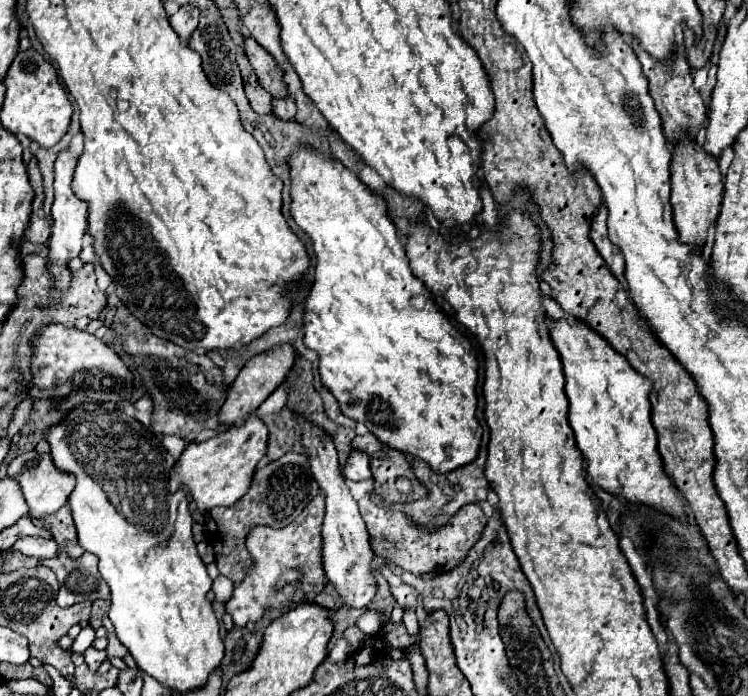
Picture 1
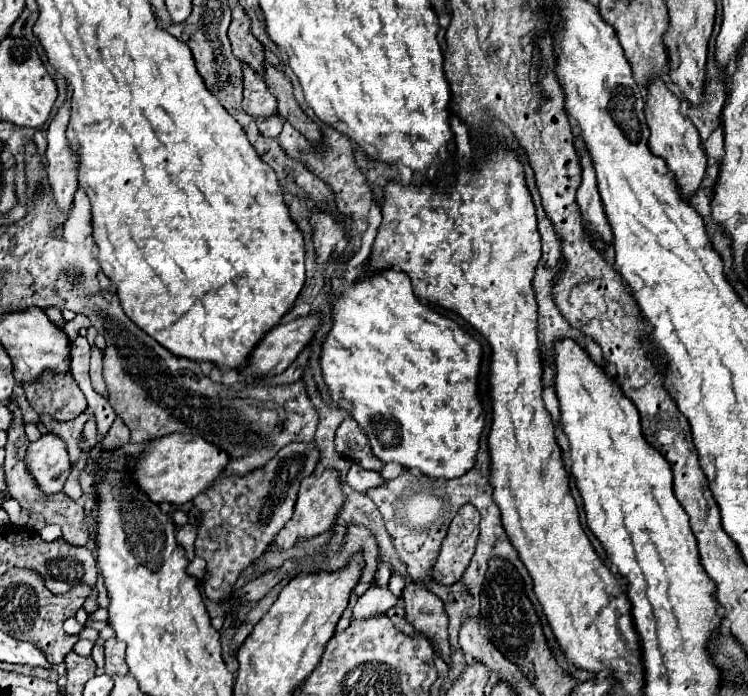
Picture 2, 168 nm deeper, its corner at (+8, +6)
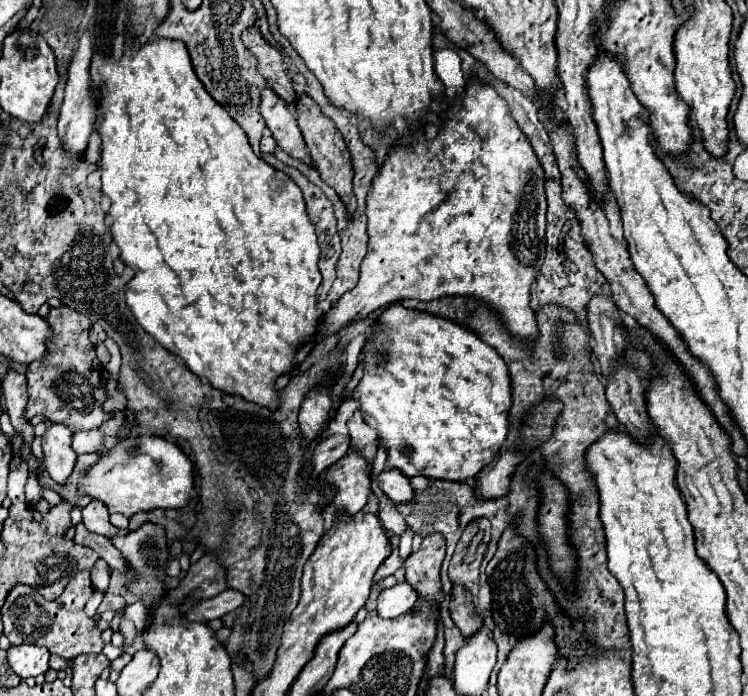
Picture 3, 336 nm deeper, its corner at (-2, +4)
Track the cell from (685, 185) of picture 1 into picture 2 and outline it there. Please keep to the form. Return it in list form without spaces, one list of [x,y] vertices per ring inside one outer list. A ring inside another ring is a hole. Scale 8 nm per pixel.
[[[654,76],[654,80],[650,80],[650,84],[648,84],[648,98],[646,98],[646,120],[648,120],[648,128],[650,128],[648,146],[650,146],[650,150],[656,156],[662,156],[666,160],[668,168],[676,176],[676,182],[680,184],[682,196],[688,200],[688,196],[698,190],[698,186],[700,186],[700,182],[704,178],[706,154],[702,150],[698,130],[682,114],[682,106],[680,104],[682,104],[680,98],[672,90],[668,90],[666,82],[662,82],[656,76]]]

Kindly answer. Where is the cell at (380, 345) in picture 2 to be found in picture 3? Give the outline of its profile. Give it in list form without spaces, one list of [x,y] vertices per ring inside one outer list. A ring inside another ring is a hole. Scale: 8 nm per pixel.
[[[394,302],[394,304],[386,306],[384,312],[378,316],[376,324],[378,324],[378,330],[374,330],[374,334],[366,340],[366,344],[362,348],[362,358],[358,364],[362,370],[362,378],[358,380],[356,388],[352,390],[352,398],[360,402],[364,422],[368,426],[372,426],[372,430],[378,432],[380,442],[388,454],[388,464],[392,468],[400,470],[402,474],[406,474],[408,478],[418,476],[418,474],[436,478],[436,480],[456,480],[456,482],[476,478],[478,472],[494,460],[494,456],[500,452],[500,448],[506,440],[508,410],[510,410],[510,376],[506,370],[506,362],[492,346],[482,342],[472,330],[468,330],[448,318],[440,318],[440,316],[434,316],[434,314],[428,314],[422,310],[414,310],[414,308],[406,308],[402,302]]]

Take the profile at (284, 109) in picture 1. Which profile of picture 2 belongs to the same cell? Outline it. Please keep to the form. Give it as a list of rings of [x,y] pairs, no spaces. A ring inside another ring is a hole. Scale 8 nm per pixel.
[[[270,116],[270,118],[266,118],[266,120],[258,126],[258,130],[260,130],[262,136],[276,138],[276,136],[280,134],[280,130],[282,130],[282,118],[280,118],[280,116]]]

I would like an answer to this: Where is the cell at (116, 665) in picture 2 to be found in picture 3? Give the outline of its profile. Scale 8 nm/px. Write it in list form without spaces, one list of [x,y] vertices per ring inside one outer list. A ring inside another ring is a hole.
[[[122,620],[122,622],[120,622],[120,632],[122,632],[122,636],[124,636],[124,646],[132,646],[134,638],[138,636],[134,624],[132,624],[130,620]]]

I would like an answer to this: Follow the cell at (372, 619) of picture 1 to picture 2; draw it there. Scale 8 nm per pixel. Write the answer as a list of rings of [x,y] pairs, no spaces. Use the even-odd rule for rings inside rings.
[[[370,586],[354,606],[354,618],[370,618],[388,612],[398,606],[398,598],[390,592],[388,586]]]

